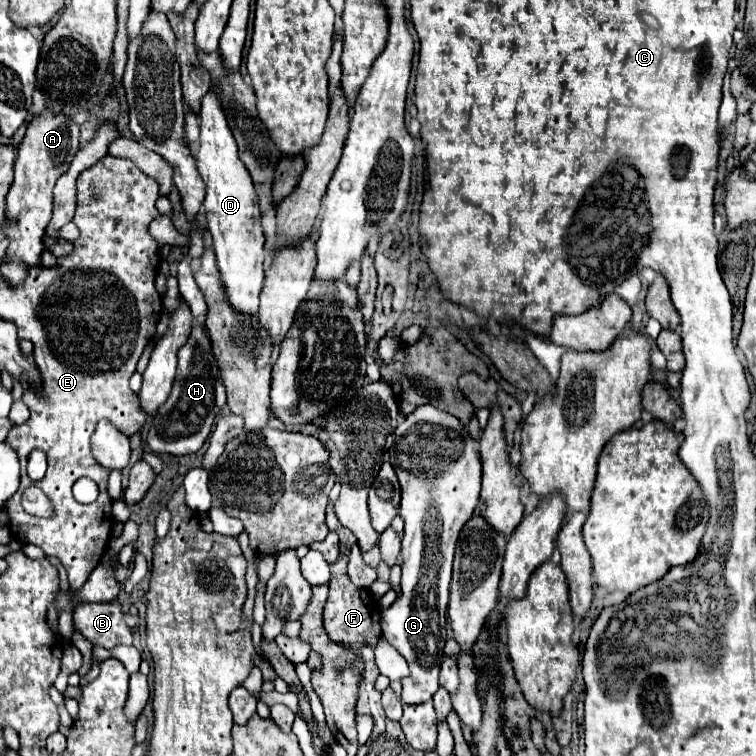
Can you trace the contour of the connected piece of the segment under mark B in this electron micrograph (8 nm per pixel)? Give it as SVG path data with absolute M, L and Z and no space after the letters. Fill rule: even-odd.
M84 603L74 609L74 627L94 645L112 649L116 645L132 645L130 627L124 621L122 603Z

